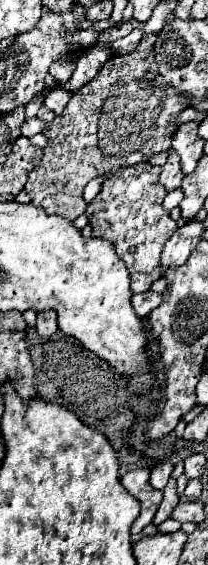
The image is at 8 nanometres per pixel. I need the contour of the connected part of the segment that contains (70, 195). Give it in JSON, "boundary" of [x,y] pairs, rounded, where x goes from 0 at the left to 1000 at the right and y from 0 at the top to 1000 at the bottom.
{"boundary":[[[692,60],[663,85],[625,96],[529,99],[471,131],[375,159],[375,170],[346,170],[308,198],[231,219],[212,241],[250,255],[212,262],[212,276],[135,308],[115,333],[163,365],[212,368],[221,379],[365,389],[409,377],[413,358],[394,345],[404,329],[442,315],[817,265],[856,205],[904,191],[923,173],[846,166],[846,159],[769,138],[731,92],[740,78],[702,65],[755,62]]]}

